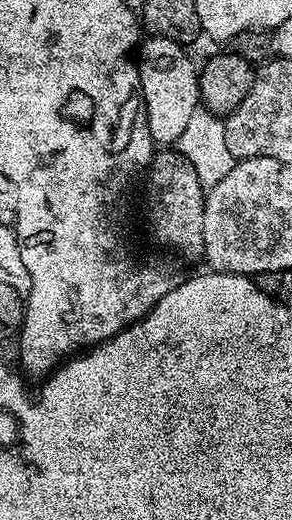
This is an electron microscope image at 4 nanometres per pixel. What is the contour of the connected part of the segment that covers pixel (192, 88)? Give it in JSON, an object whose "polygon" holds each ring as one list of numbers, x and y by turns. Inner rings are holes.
{"polygon":[[159,35,141,40,140,52,142,59,137,60,138,76,142,86,142,96,146,102,148,129,152,133,155,144,177,144,180,133,188,126,192,113,199,110,200,96,198,93,199,68,194,67,190,55,183,44,165,39]]}

